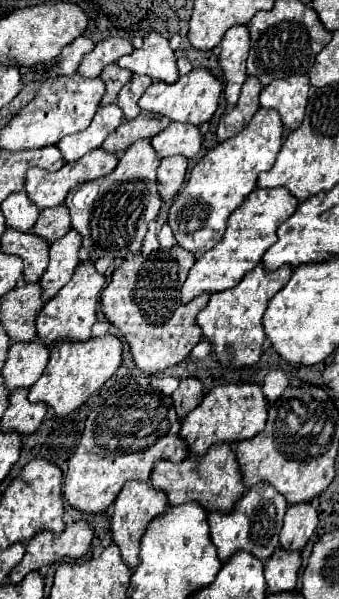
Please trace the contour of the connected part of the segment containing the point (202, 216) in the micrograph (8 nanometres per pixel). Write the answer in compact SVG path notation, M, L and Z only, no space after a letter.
M260 107L244 131L218 143L194 165L184 189L172 201L168 215L168 223L180 247L194 255L202 255L222 239L228 215L252 193L252 189L256 189L258 175L274 165L282 147L282 131L284 125L280 123L280 115Z

